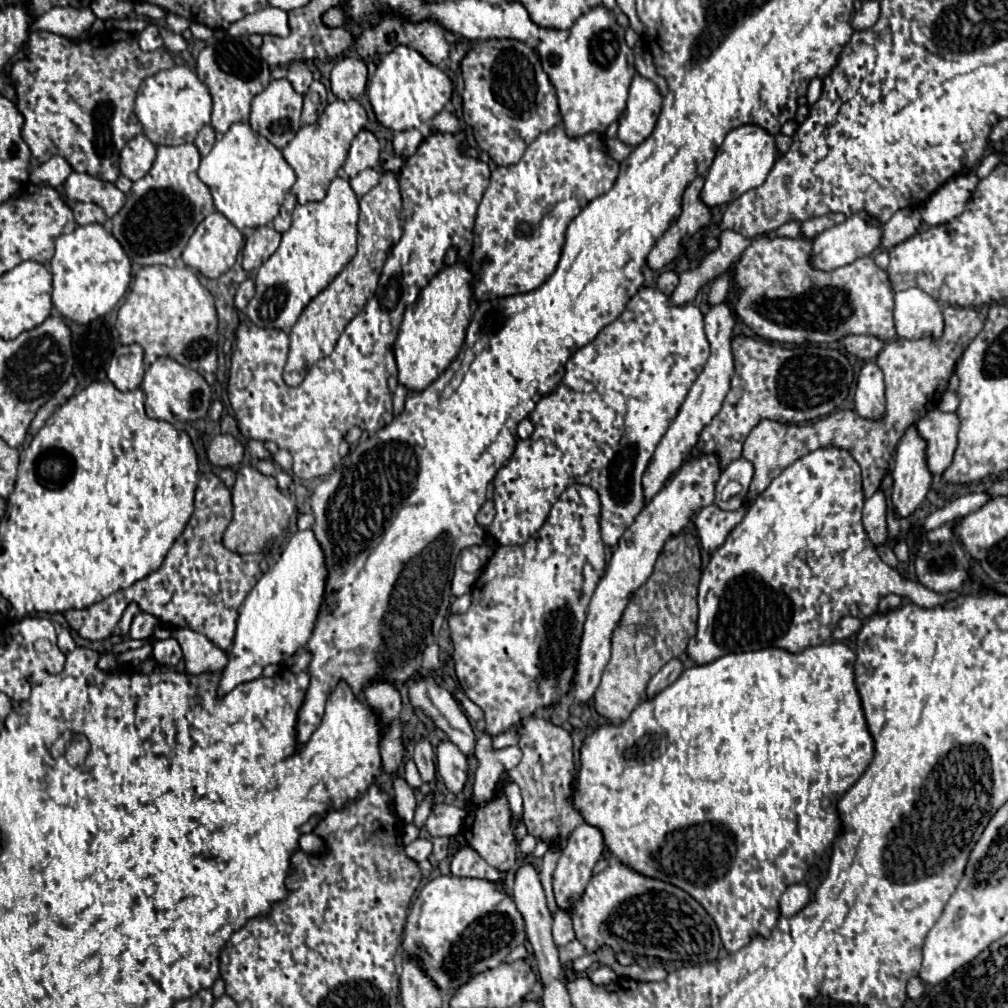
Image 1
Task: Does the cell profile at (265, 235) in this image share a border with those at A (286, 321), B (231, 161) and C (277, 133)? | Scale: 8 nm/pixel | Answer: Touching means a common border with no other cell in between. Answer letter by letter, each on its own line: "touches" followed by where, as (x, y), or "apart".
A: touches (270, 255)
B: touches (261, 225)
C: apart

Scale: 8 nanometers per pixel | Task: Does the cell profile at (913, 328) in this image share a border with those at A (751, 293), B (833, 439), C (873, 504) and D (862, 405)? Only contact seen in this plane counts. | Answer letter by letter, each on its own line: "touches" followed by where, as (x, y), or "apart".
A: touches (892, 315)
B: touches (927, 335)
C: apart
D: apart

